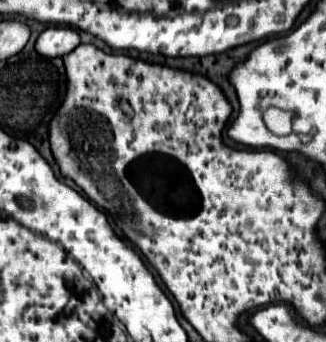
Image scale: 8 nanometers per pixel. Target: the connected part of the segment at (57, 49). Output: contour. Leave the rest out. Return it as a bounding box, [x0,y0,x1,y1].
[34,26,80,58]

